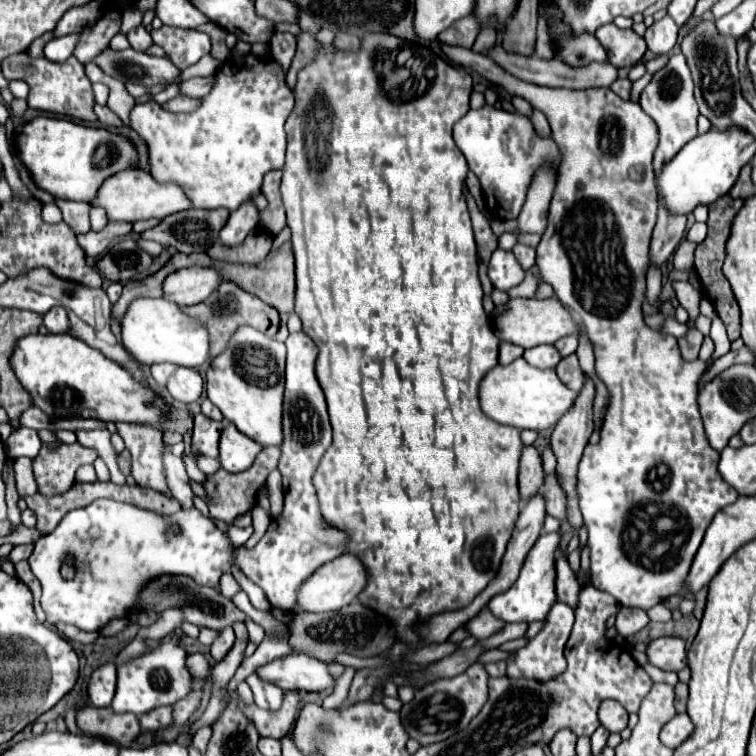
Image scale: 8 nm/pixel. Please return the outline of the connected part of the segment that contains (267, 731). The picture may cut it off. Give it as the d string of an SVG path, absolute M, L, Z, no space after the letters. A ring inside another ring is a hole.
M285 692L285 700L279 712L267 712L253 706L245 706L243 702L239 702L241 710L253 720L253 724L257 726L261 736L271 736L271 738L281 738L287 736L289 730L293 728L293 722L297 718L297 712L301 708L301 700L295 692Z

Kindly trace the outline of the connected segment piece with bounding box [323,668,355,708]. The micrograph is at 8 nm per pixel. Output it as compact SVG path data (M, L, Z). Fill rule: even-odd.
M347 668L343 672L343 676L335 684L335 690L323 700L323 706L325 708L339 708L343 704L343 700L347 698L347 692L349 692L349 686L351 686L353 676L355 676L355 668Z

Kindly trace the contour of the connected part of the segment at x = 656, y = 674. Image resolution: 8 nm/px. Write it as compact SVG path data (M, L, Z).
M651 664L643 666L655 683L677 684L677 672L665 672Z

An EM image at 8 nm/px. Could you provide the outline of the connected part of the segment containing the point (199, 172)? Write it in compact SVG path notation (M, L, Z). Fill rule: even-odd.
M247 54L243 58L231 58L227 60L219 72L215 74L217 82L213 86L213 90L203 98L203 104L189 114L171 114L167 110L161 108L161 104L157 104L155 100L149 100L145 104L135 104L131 110L131 128L145 140L147 150L149 150L149 166L151 166L151 176L155 176L155 180L159 182L175 182L183 188L183 192L187 194L187 198L193 202L193 208L227 208L227 210L237 210L245 200L249 200L251 196L259 194L261 190L261 182L263 176L269 170L275 168L283 168L285 162L285 129L284 124L293 110L293 92L287 88L285 84L285 74L281 70L281 66L277 62L267 62L255 54Z

